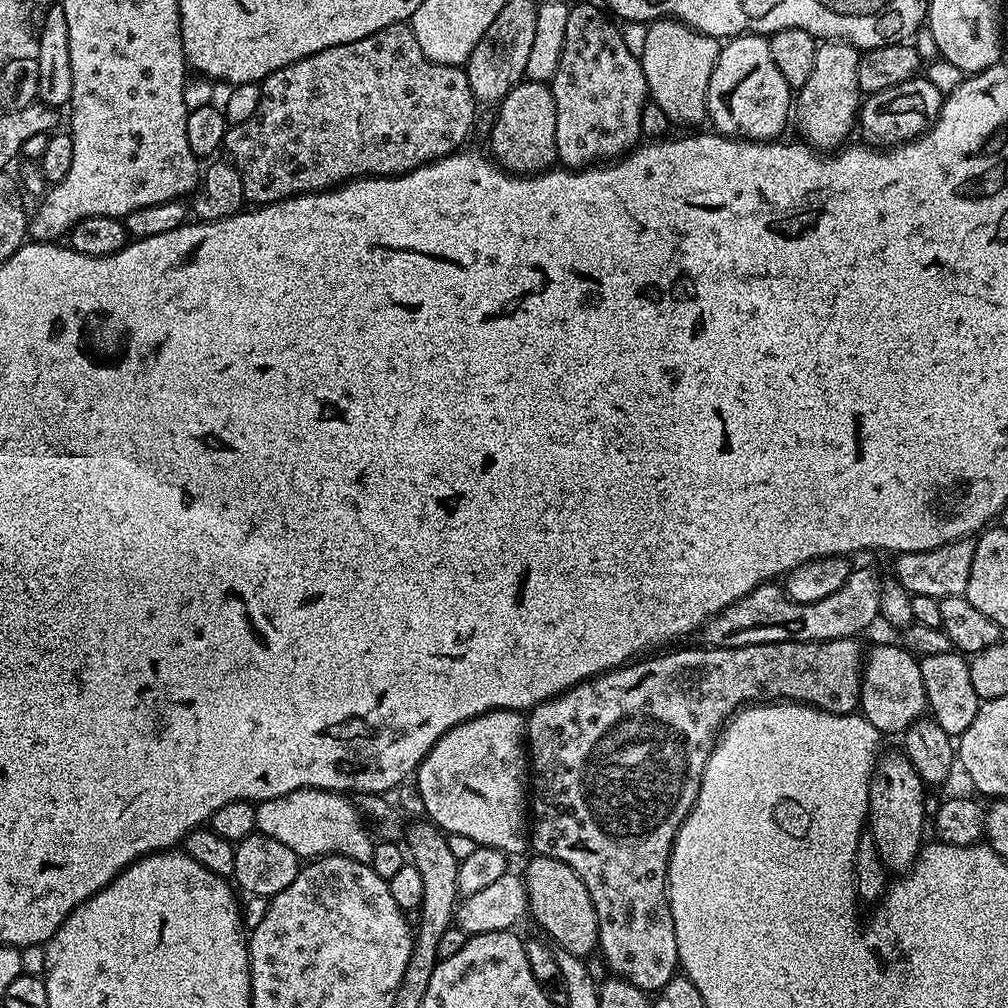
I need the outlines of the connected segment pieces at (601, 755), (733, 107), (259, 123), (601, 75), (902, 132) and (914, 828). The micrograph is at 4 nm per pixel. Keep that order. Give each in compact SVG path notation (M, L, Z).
M856 638L846 640L783 640L777 644L751 644L741 648L684 648L681 652L668 652L665 656L656 656L653 660L640 658L629 662L622 668L614 668L594 676L591 680L583 680L561 696L552 696L536 704L527 713L528 734L526 747L530 753L530 848L537 856L549 856L555 860L566 862L578 878L586 886L590 898L594 902L594 910L598 914L599 955L603 963L613 968L615 975L621 980L628 980L644 992L655 994L677 975L680 959L678 958L678 942L674 938L674 922L668 909L668 855L672 849L674 838L682 826L682 822L690 814L694 802L698 798L698 790L702 782L702 774L706 770L708 755L716 745L718 733L724 725L736 715L737 711L750 704L765 702L795 702L811 704L830 714L853 714L860 706L860 674L862 671L861 641Z
M745 34L743 36L731 37L721 47L720 53L718 54L718 62L714 66L714 70L710 74L710 86L708 87L708 114L707 119L712 120L711 127L715 131L719 132L721 136L730 136L738 140L775 140L783 137L785 134L784 127L788 124L788 116L790 120L790 113L794 108L794 92L786 80L783 77L782 71L779 70L778 66L775 65L774 57L771 53L771 46L769 44L769 37L761 36L759 34Z
M407 23L386 26L366 38L358 38L358 42L346 42L342 46L330 46L326 50L318 50L318 54L310 54L282 70L274 70L260 84L260 101L258 110L246 118L246 122L229 127L222 145L227 159L242 174L244 199L253 205L272 204L275 200L285 200L291 196L301 196L307 192L326 192L353 178L361 176L400 176L415 168L421 168L432 160L440 160L465 147L464 139L472 132L472 123L476 120L478 101L470 90L468 73L463 67L454 64L436 64L427 60L420 53L418 42L412 38L412 29Z
M596 4L571 5L566 18L566 42L562 42L558 70L550 81L556 111L556 155L559 163L569 170L611 162L637 147L642 136L643 108L650 100L639 56L630 54L623 42L623 31L616 29L613 17Z
M915 76L906 82L873 92L863 99L858 113L858 124L864 137L876 146L895 146L908 143L932 127L943 104L944 94L927 77Z
M899 751L881 755L872 770L872 781L868 787L868 818L867 827L874 838L874 846L878 846L878 854L882 858L884 867L892 874L903 874L912 867L916 857L920 855L920 849L925 843L924 824L926 828L926 816L924 820L924 791L926 785L923 778L914 770L907 756Z

